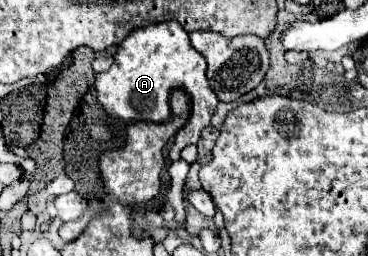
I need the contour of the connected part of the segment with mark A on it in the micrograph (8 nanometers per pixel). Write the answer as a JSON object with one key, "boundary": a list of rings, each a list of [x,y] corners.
{"boundary":[[[161,22],[161,24],[149,24],[145,28],[137,28],[133,30],[117,48],[115,52],[115,62],[107,72],[99,72],[95,74],[95,90],[97,90],[97,100],[99,104],[105,108],[105,112],[111,118],[121,118],[127,122],[135,122],[135,120],[151,120],[151,122],[167,122],[169,120],[169,96],[171,90],[175,88],[185,88],[187,94],[191,96],[191,111],[188,122],[182,127],[174,138],[173,145],[169,151],[169,157],[173,162],[179,160],[179,152],[189,146],[189,144],[197,144],[201,132],[209,126],[213,110],[217,106],[217,98],[213,94],[213,90],[209,88],[209,82],[206,77],[207,63],[205,58],[191,46],[189,42],[189,34],[183,30],[183,26],[179,22]]]}

